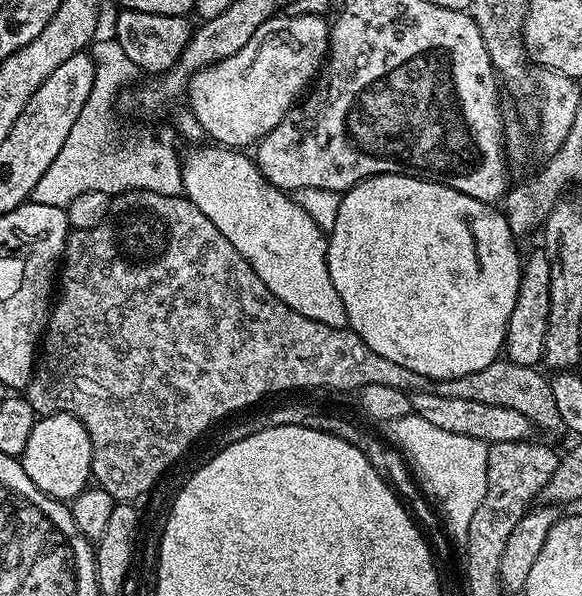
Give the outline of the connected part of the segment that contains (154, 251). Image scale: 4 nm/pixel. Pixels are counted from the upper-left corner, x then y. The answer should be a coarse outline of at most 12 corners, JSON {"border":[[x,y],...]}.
{"border":[[187,198],[72,230],[26,397],[117,503],[264,390],[558,419],[294,312]]}

